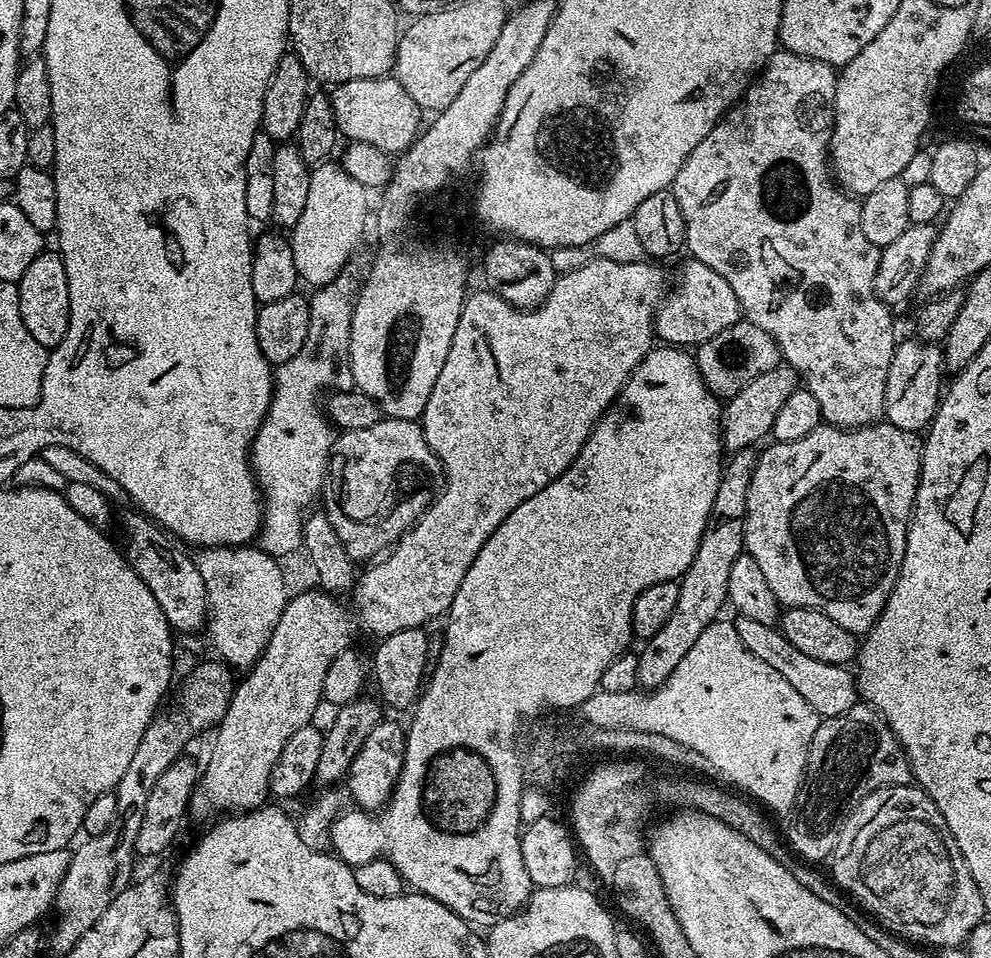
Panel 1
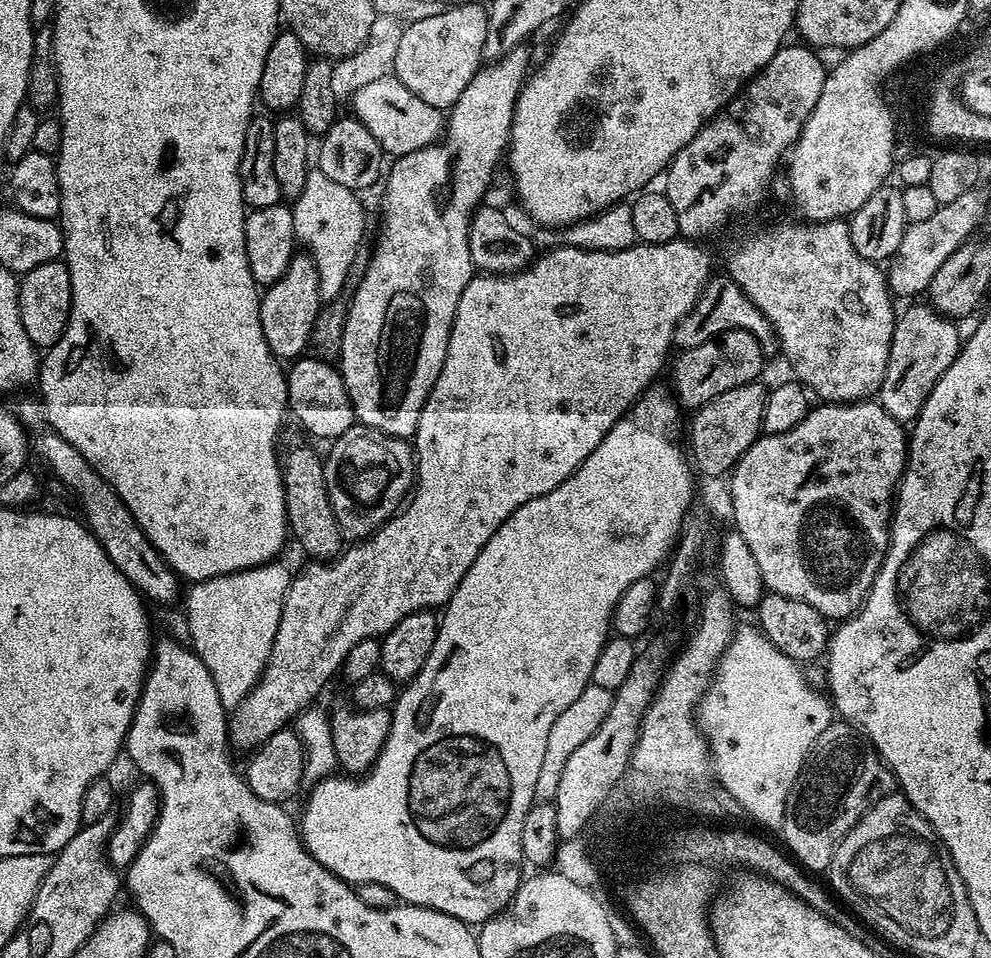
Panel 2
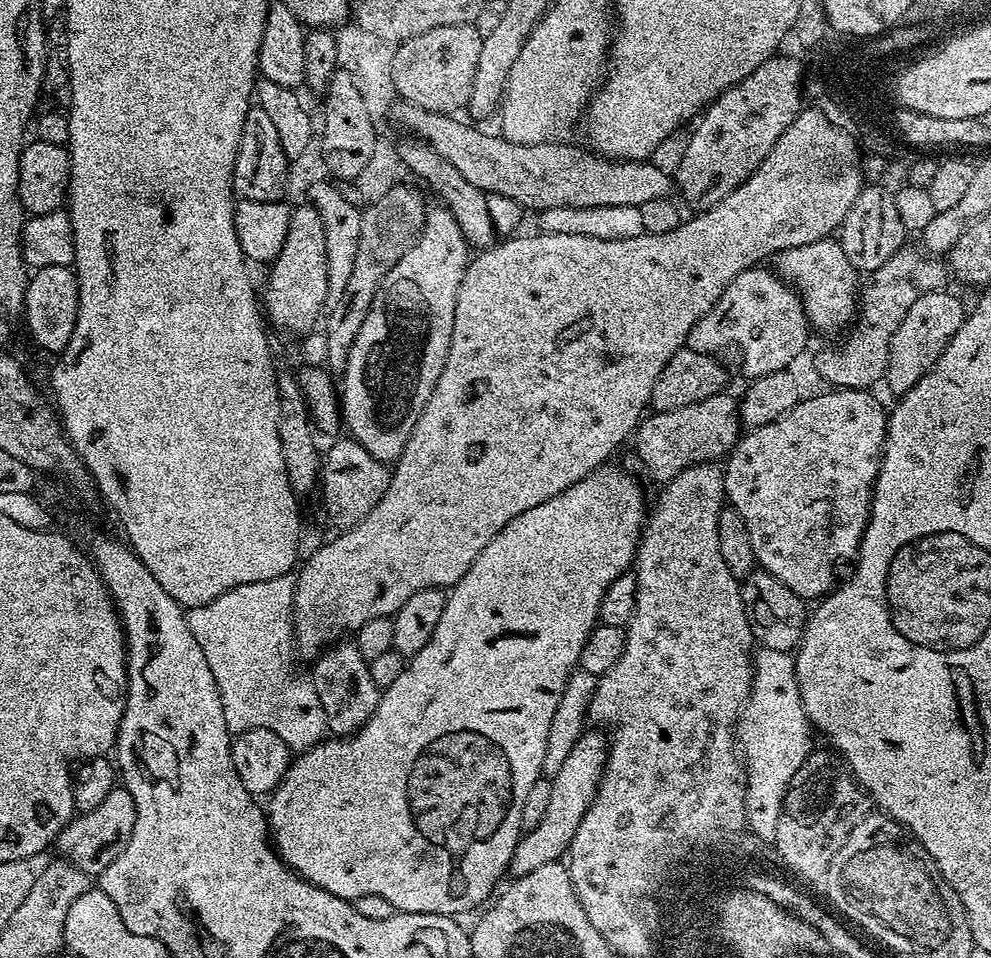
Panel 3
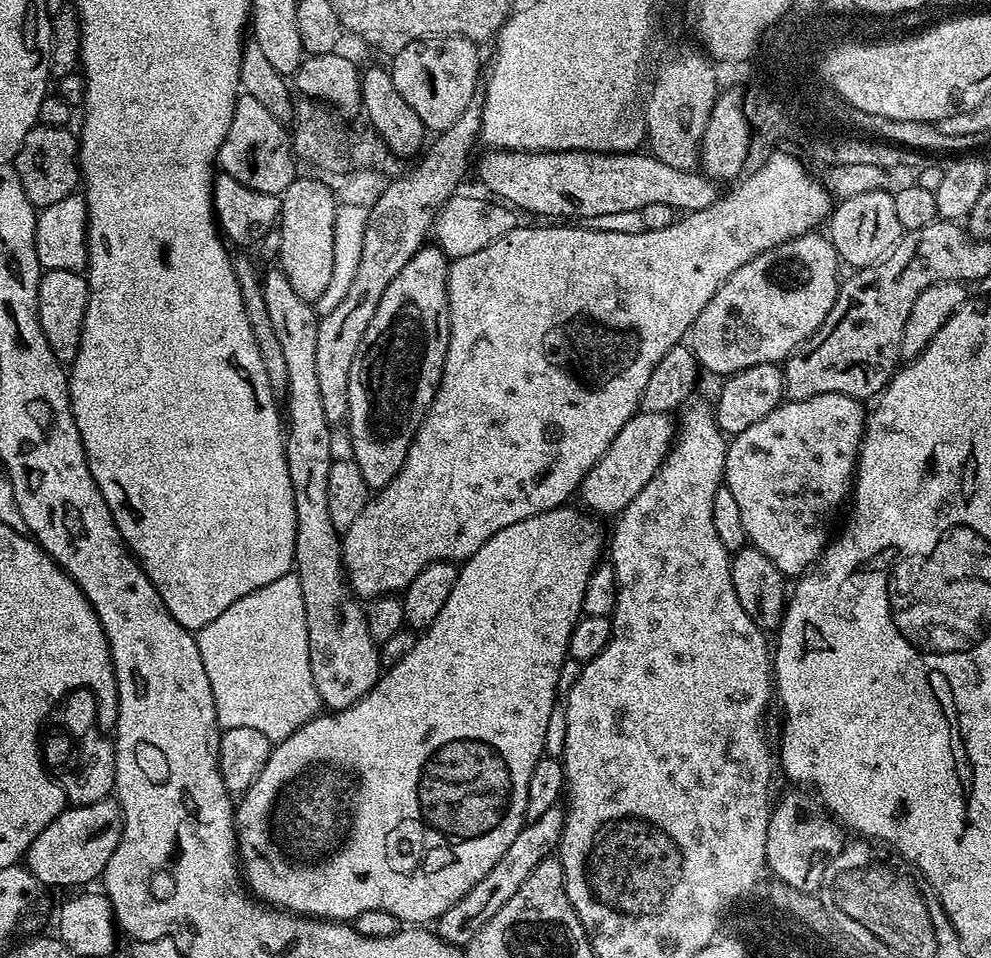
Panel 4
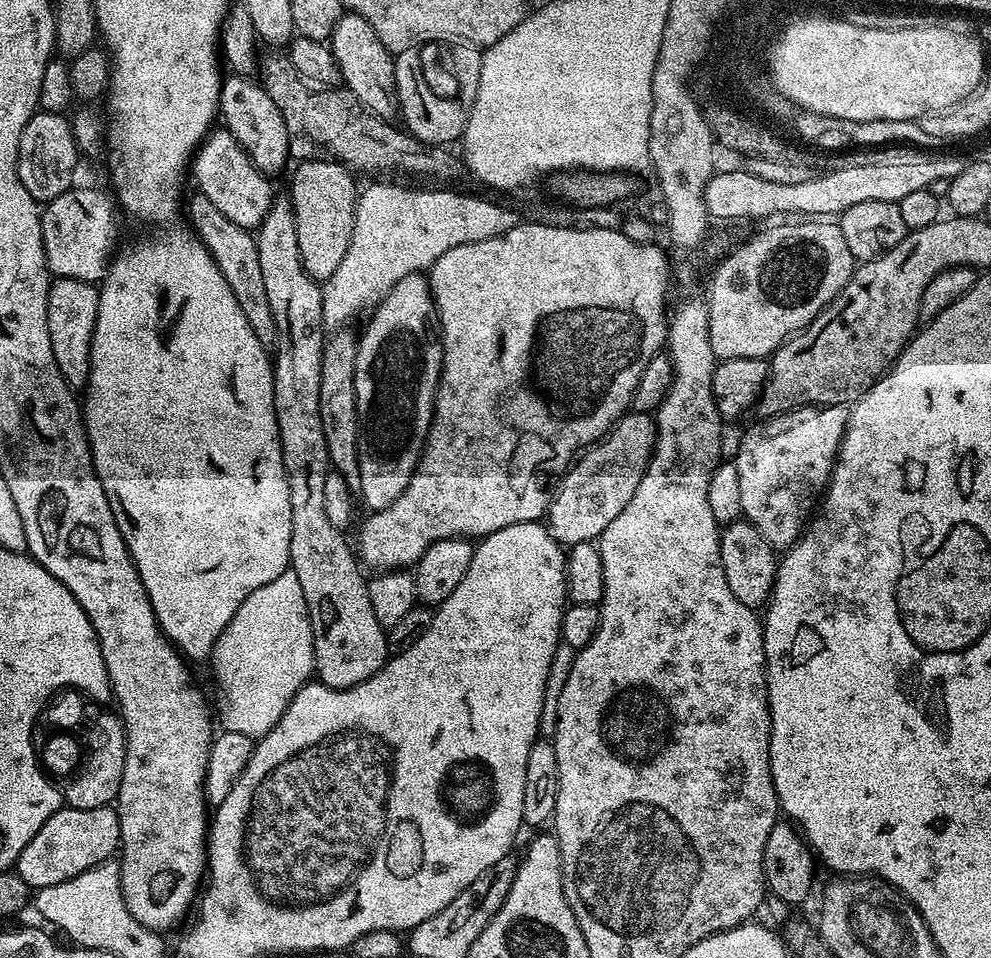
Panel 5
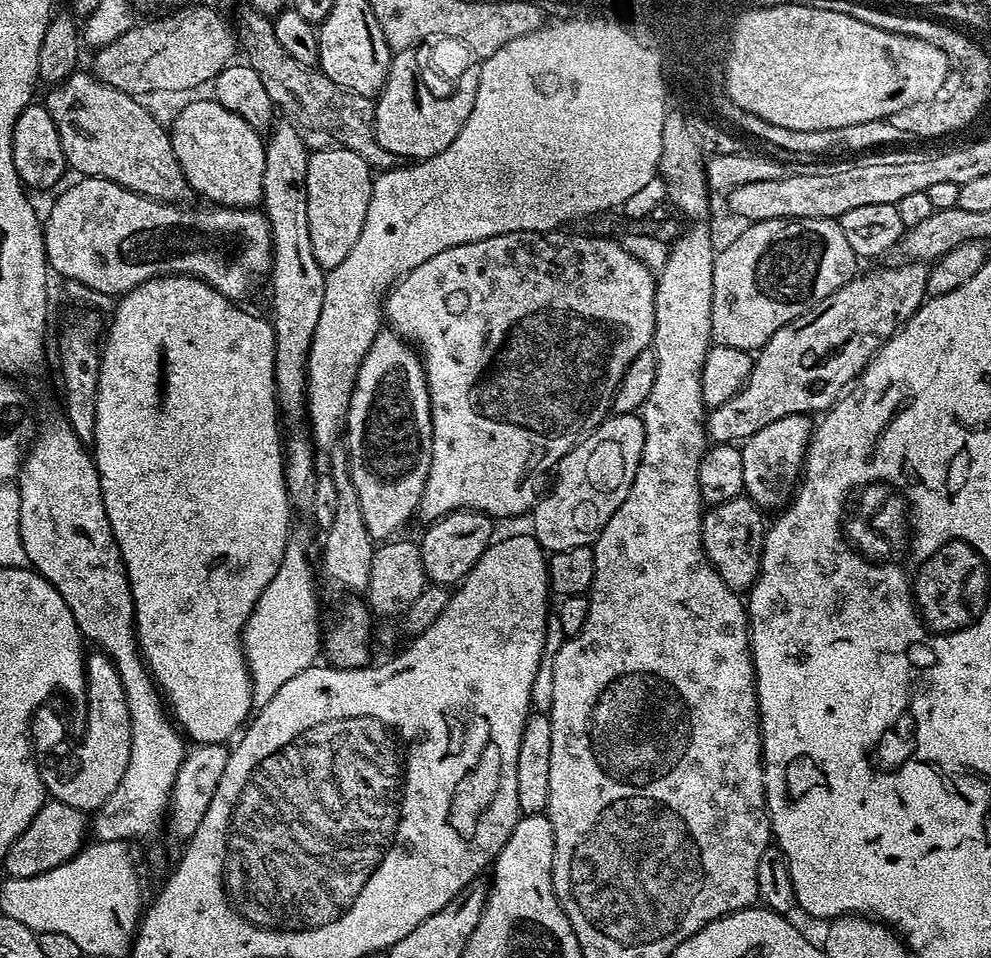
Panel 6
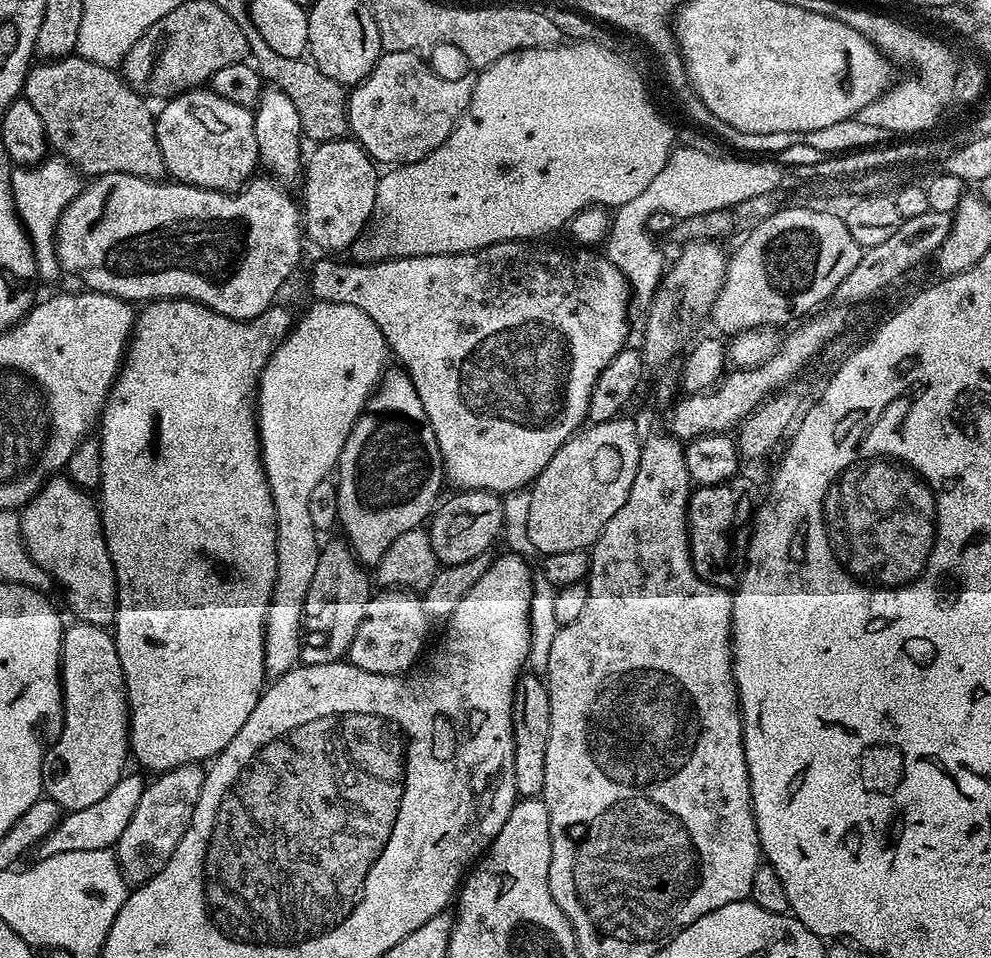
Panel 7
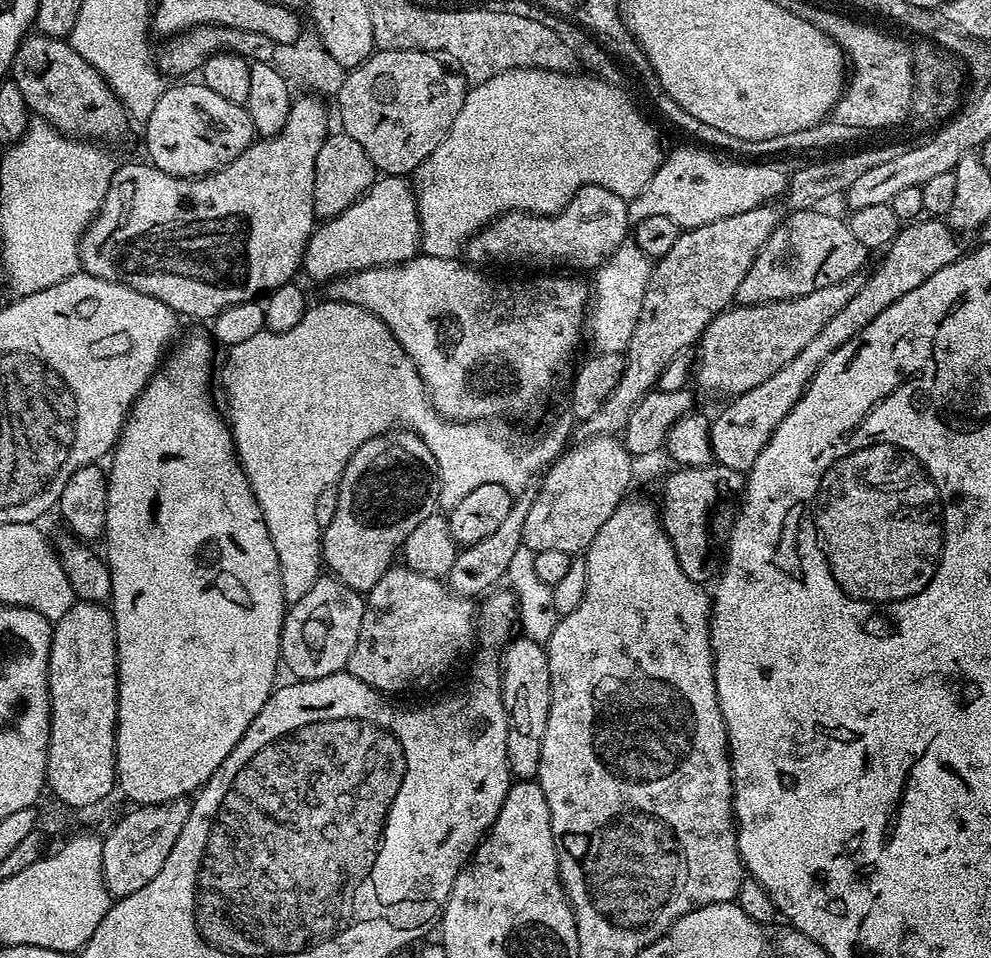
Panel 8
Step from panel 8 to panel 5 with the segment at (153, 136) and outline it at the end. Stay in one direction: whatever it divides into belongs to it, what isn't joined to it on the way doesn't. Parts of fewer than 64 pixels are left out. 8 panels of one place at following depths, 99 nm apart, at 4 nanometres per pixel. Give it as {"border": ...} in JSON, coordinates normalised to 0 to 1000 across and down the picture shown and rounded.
{"border":[[[228,136],[215,137],[198,156],[198,162],[192,172],[192,180],[198,183],[201,204],[212,207],[236,236],[251,240],[262,237],[274,214],[275,189],[252,170],[242,154],[242,149]]]}

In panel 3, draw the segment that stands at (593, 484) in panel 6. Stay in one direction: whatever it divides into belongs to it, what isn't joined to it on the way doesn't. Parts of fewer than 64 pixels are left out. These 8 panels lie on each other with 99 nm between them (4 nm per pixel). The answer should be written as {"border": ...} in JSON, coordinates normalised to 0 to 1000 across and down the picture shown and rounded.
{"border":[[[734,408],[726,409],[708,420],[684,428],[659,429],[647,437],[640,452],[642,476],[656,500],[673,503],[697,484],[727,482],[738,473],[749,454],[749,444],[744,414],[735,412]]]}

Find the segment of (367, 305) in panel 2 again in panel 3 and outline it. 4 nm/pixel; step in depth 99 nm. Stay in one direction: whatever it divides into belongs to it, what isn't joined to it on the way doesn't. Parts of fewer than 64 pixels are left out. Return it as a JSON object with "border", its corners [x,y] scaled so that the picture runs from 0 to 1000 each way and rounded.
{"border":[[[440,216],[431,218],[424,246],[414,261],[402,269],[398,282],[385,290],[377,313],[373,315],[369,334],[357,353],[357,361],[353,361],[353,374],[345,389],[347,407],[345,403],[342,424],[346,446],[351,446],[350,454],[361,460],[373,475],[388,482],[403,480],[414,457],[414,449],[418,449],[418,441],[422,441],[422,432],[426,432],[426,424],[430,424],[450,382],[454,353],[458,349],[462,299],[466,299],[466,286],[472,281],[474,260],[466,248],[466,240],[462,240],[462,232],[458,232],[451,217]]]}

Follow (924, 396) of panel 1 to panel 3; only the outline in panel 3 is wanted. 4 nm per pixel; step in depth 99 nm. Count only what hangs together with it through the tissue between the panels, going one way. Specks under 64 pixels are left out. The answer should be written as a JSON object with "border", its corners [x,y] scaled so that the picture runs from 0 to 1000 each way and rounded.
{"border":[[[946,303],[930,307],[918,324],[914,324],[914,332],[902,344],[902,353],[898,353],[898,374],[896,384],[892,388],[891,400],[903,411],[917,409],[932,391],[947,378],[947,374],[955,365],[959,353],[973,338],[975,320],[957,303]]]}

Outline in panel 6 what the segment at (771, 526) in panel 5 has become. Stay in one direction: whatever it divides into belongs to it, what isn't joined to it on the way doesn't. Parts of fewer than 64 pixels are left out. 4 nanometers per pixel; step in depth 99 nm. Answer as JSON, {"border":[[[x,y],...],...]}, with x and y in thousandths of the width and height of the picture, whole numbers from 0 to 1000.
{"border":[[[814,433],[785,436],[785,441],[777,441],[777,445],[769,445],[765,453],[750,460],[749,499],[751,514],[768,530],[787,532],[800,521],[801,515],[809,500],[811,478],[815,474],[815,465],[819,461],[821,443]]]}

